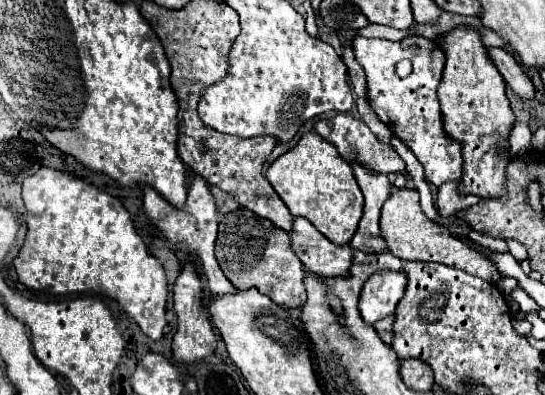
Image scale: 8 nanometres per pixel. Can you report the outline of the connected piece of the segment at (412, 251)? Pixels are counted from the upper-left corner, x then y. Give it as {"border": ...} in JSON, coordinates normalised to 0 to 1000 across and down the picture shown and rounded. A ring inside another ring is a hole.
{"border":[[[736,476],[714,496],[714,506],[706,511],[703,537],[699,537],[699,597],[710,613],[714,633],[736,658],[776,658],[776,663],[820,668],[820,673],[853,684],[864,699],[886,704],[901,719],[916,714],[916,704],[919,704],[916,684],[886,643],[872,638],[864,623],[831,603],[820,577],[802,572],[798,562],[791,562],[780,547],[780,537],[772,532],[772,516],[769,516],[769,486],[765,481]]]}

